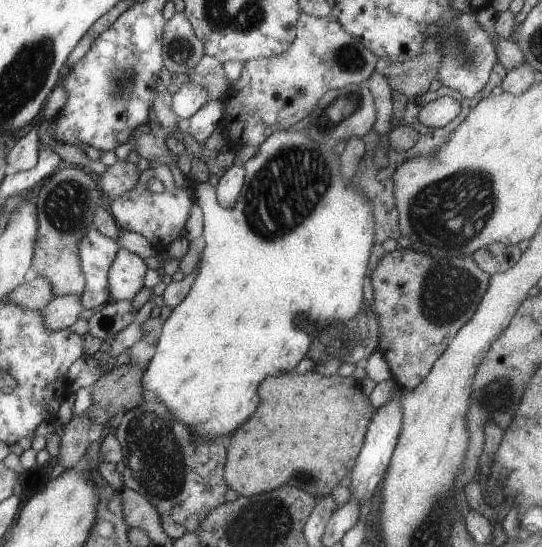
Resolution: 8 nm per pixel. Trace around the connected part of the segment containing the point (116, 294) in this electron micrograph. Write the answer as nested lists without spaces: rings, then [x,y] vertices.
[[[121,248],[108,270],[109,301],[130,300],[143,286],[147,266],[143,258]]]

